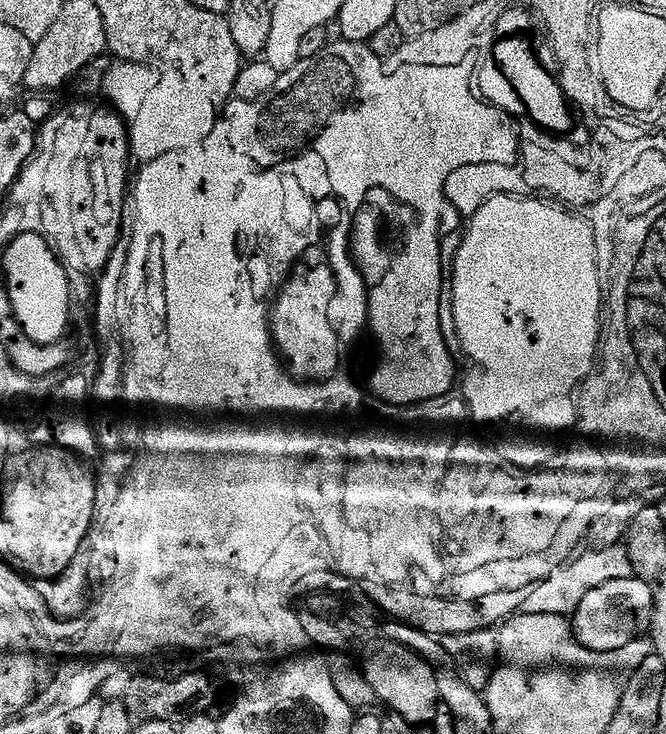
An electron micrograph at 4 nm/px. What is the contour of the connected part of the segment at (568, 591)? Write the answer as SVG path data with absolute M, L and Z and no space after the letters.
M623 543L596 546L588 551L592 552L581 551L575 558L569 559L567 564L555 568L540 583L533 584L528 589L522 611L526 614L554 614L558 618L568 618L576 613L578 606L582 606L582 598L586 598L590 590L598 590L598 586L611 580L633 578L630 554Z

